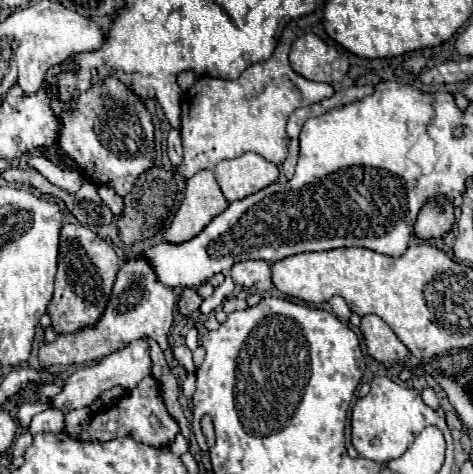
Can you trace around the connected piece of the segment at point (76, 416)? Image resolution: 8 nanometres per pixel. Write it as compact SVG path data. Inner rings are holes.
M86 407L86 409L76 409L76 411L70 411L66 417L68 417L68 421L66 421L64 431L66 431L68 435L72 435L72 437L78 437L80 429L90 421L92 411L90 411L88 407Z

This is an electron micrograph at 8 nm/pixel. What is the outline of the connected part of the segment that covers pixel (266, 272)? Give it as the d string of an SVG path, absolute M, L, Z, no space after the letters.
M242 261L230 269L230 277L236 285L252 293L264 293L272 289L270 263L266 261Z

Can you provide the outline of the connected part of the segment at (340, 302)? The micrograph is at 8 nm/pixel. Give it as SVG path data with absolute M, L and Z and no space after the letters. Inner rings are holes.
M332 297L332 299L328 301L328 305L330 305L332 313L334 313L340 321L348 323L348 319L350 319L350 309L348 309L348 305L346 305L346 301L344 301L342 297Z

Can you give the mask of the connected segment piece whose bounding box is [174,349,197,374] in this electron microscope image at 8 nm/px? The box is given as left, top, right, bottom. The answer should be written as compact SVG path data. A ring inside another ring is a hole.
M174 351L174 359L188 371L188 374L195 374L196 366L192 363L192 351Z

